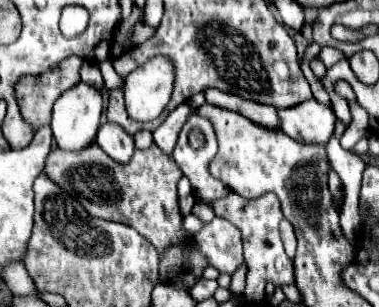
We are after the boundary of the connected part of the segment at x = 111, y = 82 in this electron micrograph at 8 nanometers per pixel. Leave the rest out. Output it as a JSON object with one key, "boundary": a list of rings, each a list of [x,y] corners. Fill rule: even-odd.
{"boundary":[[[110,61],[99,62],[98,67],[103,75],[106,89],[110,89],[110,91],[112,89],[122,89],[122,79],[118,77],[118,73],[116,73]]]}

